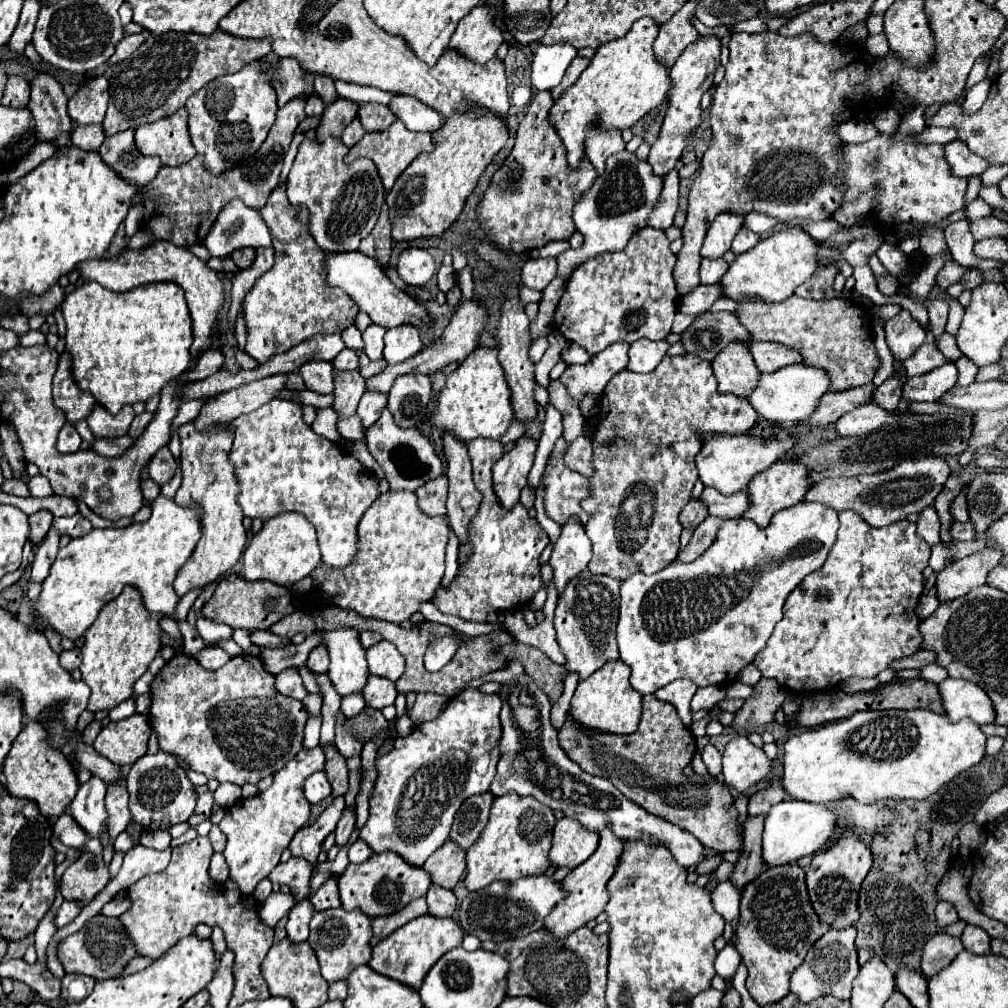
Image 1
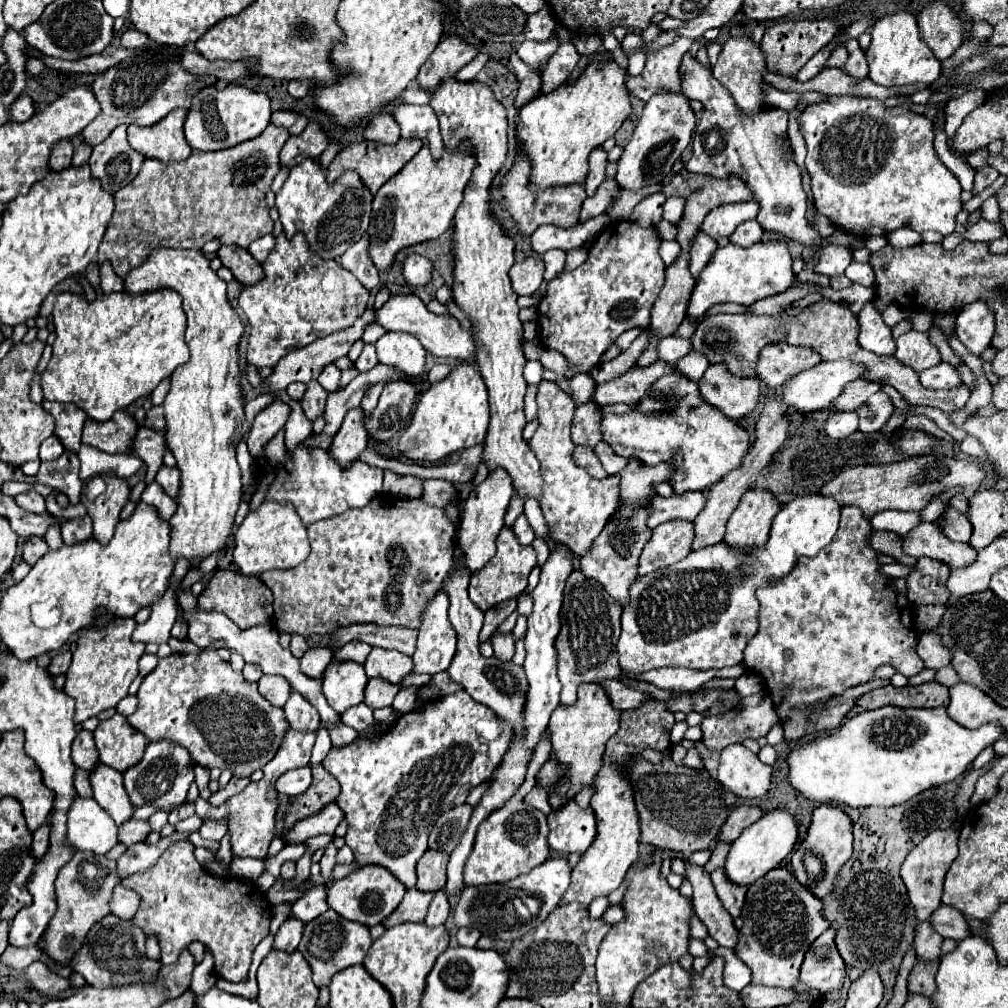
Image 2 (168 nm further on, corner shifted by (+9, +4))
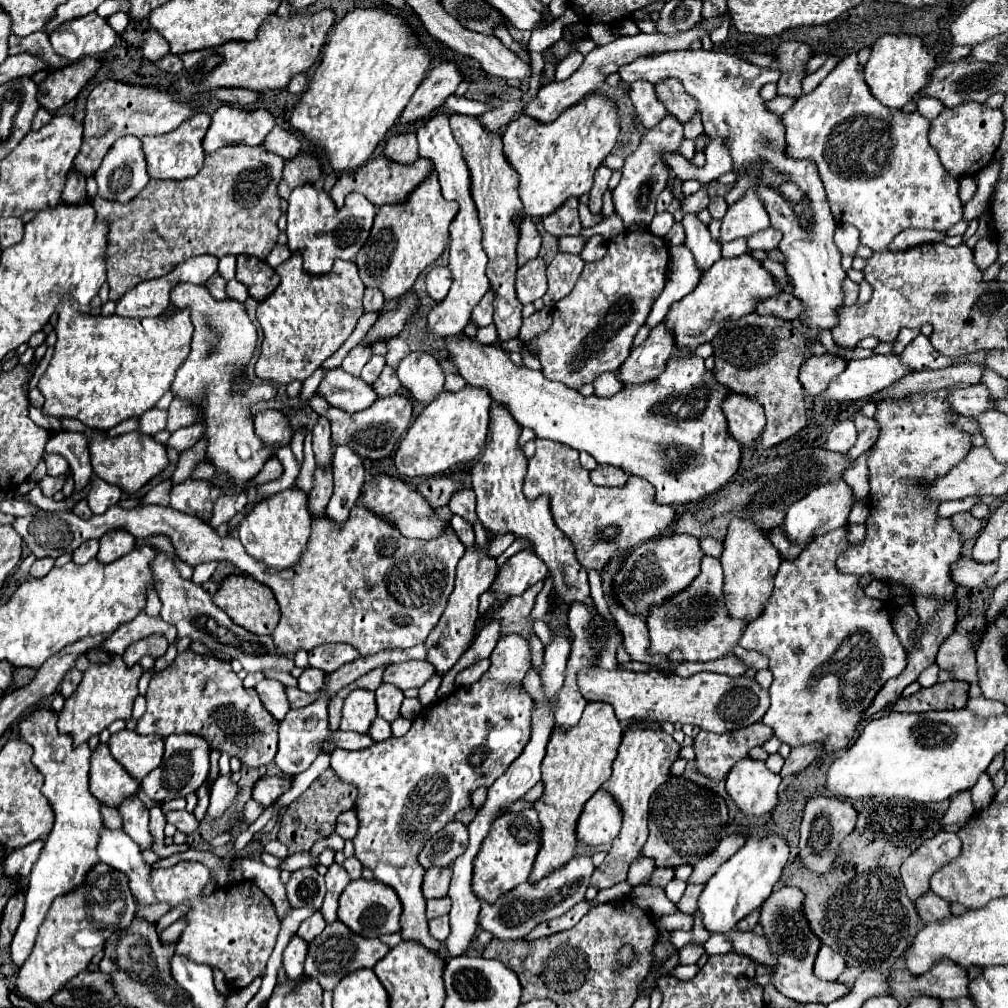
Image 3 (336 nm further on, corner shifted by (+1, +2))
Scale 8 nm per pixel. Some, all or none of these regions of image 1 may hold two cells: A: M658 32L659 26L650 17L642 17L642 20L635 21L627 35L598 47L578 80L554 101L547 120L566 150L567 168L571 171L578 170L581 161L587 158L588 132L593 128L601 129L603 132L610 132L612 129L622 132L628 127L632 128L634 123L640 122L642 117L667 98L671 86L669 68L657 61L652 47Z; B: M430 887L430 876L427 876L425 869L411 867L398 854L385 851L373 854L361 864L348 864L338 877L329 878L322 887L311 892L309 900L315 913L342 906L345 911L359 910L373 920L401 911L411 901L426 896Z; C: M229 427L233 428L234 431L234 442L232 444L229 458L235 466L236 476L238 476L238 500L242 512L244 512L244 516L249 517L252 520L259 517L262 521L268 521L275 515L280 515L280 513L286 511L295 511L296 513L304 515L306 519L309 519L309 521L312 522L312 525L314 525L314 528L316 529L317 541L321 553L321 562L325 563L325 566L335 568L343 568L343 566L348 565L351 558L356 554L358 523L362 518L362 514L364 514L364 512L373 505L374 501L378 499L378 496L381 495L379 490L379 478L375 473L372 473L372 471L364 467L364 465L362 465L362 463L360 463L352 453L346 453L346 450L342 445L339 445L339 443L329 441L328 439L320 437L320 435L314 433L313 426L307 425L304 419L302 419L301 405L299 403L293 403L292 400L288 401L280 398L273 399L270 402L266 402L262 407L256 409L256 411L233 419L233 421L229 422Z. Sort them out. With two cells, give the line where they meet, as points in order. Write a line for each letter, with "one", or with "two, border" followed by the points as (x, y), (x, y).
A: one
B: two, border (337, 877), (336, 882), (341, 905)
C: one

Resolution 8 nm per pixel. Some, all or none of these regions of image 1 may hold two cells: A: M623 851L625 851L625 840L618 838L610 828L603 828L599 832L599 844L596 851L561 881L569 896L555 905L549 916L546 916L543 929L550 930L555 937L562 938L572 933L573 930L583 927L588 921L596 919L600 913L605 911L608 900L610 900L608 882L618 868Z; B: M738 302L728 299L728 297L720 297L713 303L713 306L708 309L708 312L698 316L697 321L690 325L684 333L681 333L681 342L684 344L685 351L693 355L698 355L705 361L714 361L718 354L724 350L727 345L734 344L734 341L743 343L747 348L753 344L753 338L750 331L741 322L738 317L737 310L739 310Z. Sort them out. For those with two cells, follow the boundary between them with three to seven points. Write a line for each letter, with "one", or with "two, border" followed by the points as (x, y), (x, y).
A: one
B: two, border (708, 312), (725, 310), (736, 313)

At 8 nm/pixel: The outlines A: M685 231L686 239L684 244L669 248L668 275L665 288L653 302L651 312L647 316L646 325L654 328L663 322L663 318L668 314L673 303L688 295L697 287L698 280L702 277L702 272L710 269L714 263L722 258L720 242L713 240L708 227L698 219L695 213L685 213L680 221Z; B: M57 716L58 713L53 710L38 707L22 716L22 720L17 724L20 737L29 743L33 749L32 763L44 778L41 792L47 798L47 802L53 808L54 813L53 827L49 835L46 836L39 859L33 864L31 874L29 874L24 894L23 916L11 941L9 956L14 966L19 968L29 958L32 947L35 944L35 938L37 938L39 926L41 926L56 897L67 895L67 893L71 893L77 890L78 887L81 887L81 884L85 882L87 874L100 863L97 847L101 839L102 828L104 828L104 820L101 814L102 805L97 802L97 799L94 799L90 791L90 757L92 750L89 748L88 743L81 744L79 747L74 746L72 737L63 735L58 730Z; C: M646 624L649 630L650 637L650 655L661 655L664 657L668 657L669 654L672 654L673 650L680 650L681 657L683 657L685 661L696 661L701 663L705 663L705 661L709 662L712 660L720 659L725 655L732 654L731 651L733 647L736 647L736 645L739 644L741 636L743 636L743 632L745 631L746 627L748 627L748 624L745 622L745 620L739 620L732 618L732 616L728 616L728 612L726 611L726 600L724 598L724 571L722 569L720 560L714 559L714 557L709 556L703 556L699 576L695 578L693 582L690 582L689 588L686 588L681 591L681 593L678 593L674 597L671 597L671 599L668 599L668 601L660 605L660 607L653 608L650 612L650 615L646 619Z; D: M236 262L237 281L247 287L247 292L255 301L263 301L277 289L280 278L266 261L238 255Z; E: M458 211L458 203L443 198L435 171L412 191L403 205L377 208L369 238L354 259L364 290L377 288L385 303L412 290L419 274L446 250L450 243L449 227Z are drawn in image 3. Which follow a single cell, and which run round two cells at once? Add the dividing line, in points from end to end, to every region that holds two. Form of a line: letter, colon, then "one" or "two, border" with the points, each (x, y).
A: two, border (683, 244), (690, 250), (696, 265), (702, 271)
B: one
C: one
D: one
E: one

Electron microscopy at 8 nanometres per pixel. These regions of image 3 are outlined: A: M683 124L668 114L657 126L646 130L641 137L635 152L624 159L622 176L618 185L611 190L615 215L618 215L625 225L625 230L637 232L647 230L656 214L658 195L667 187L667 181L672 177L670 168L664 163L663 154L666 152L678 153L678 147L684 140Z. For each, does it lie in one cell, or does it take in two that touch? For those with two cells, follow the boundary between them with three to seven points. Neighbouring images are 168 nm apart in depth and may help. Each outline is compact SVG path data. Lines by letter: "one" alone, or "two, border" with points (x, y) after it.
A: one

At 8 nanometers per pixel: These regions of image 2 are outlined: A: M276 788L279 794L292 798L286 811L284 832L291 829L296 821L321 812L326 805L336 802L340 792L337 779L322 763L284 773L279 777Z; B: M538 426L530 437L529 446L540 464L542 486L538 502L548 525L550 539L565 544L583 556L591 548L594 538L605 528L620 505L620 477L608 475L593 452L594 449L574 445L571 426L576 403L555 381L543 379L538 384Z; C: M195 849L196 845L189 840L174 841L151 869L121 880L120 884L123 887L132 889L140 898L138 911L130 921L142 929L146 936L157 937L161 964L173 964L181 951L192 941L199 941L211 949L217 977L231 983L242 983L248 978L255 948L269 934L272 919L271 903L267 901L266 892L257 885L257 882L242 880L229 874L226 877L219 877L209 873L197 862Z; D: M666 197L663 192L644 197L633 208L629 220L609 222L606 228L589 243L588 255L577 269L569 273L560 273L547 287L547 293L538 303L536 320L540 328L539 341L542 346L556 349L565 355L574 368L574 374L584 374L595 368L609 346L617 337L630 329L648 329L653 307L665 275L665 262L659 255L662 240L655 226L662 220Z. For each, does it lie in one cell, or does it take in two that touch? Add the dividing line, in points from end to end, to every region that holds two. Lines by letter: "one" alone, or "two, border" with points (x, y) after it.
A: two, border (311, 766), (312, 781), (303, 792), (292, 798)
B: two, border (575, 446), (571, 456), (578, 465), (594, 478), (602, 479), (608, 476)
C: one
D: two, border (629, 220), (636, 222), (640, 226), (654, 227)

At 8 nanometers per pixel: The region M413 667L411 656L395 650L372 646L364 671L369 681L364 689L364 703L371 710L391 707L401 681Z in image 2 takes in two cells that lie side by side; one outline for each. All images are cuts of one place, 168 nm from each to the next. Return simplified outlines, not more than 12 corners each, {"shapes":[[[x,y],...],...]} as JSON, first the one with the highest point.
{"shapes":[[[372,646],[368,678],[401,684],[411,673],[411,656]],[[369,678],[364,703],[371,710],[391,707],[399,684]]]}

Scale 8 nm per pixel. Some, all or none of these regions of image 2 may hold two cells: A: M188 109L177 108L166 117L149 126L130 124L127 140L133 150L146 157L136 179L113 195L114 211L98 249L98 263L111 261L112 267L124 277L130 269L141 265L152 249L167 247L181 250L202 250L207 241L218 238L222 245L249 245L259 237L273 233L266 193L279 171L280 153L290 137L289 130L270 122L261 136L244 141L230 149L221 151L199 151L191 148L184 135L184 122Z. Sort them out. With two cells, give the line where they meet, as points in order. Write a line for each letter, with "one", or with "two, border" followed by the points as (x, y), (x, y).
A: two, border (192, 148), (188, 156), (183, 160), (164, 162), (158, 158), (146, 158)

